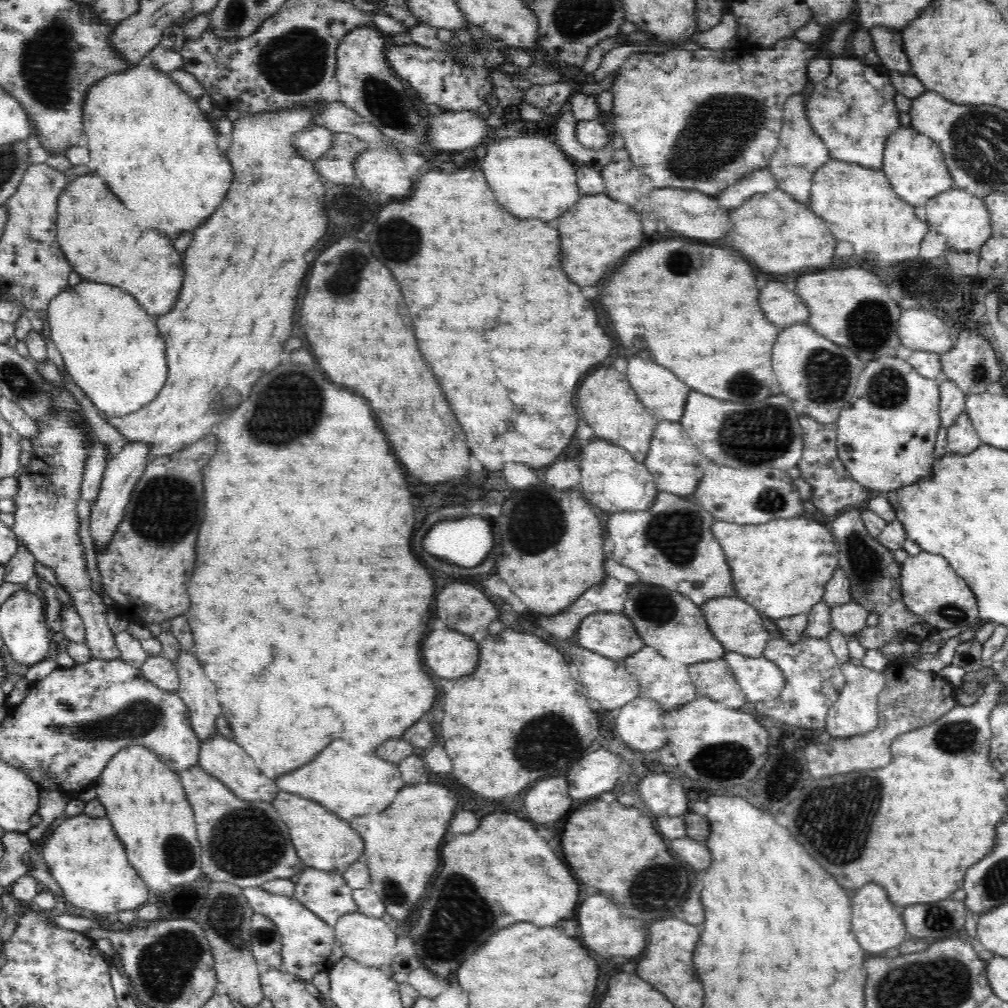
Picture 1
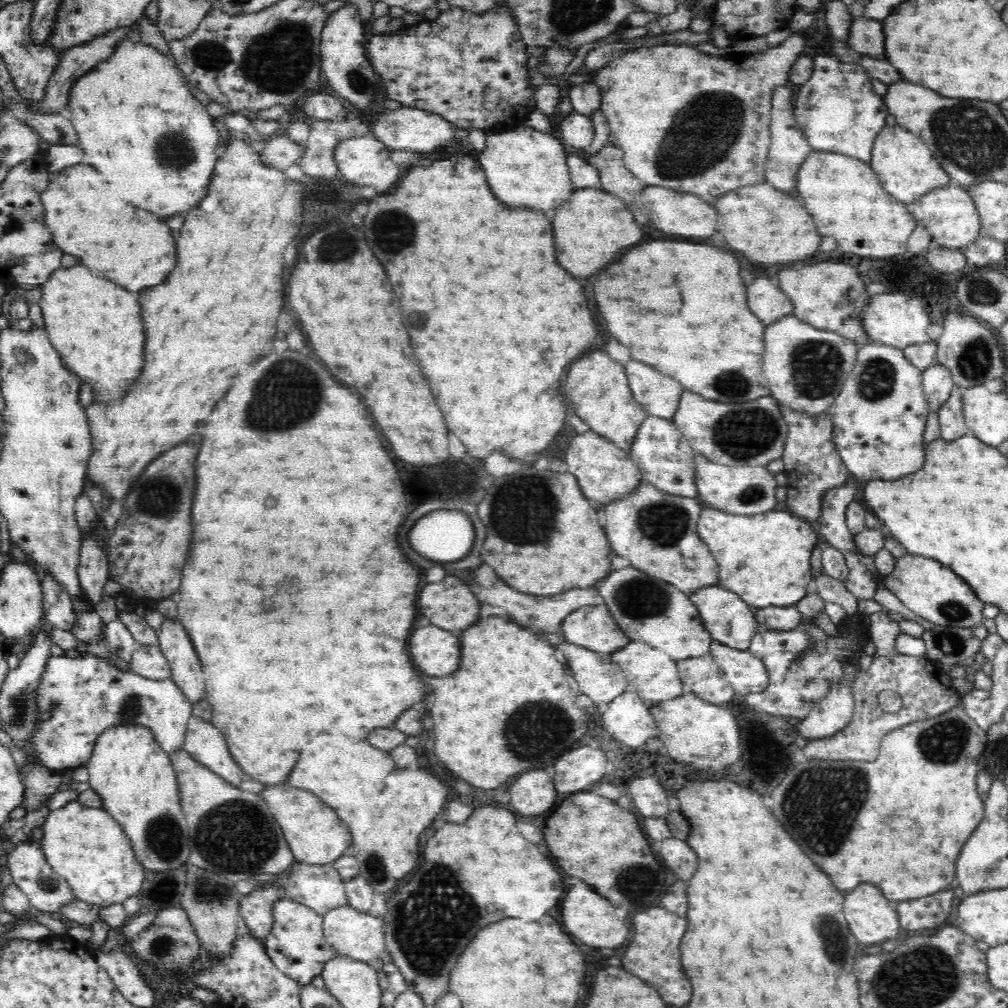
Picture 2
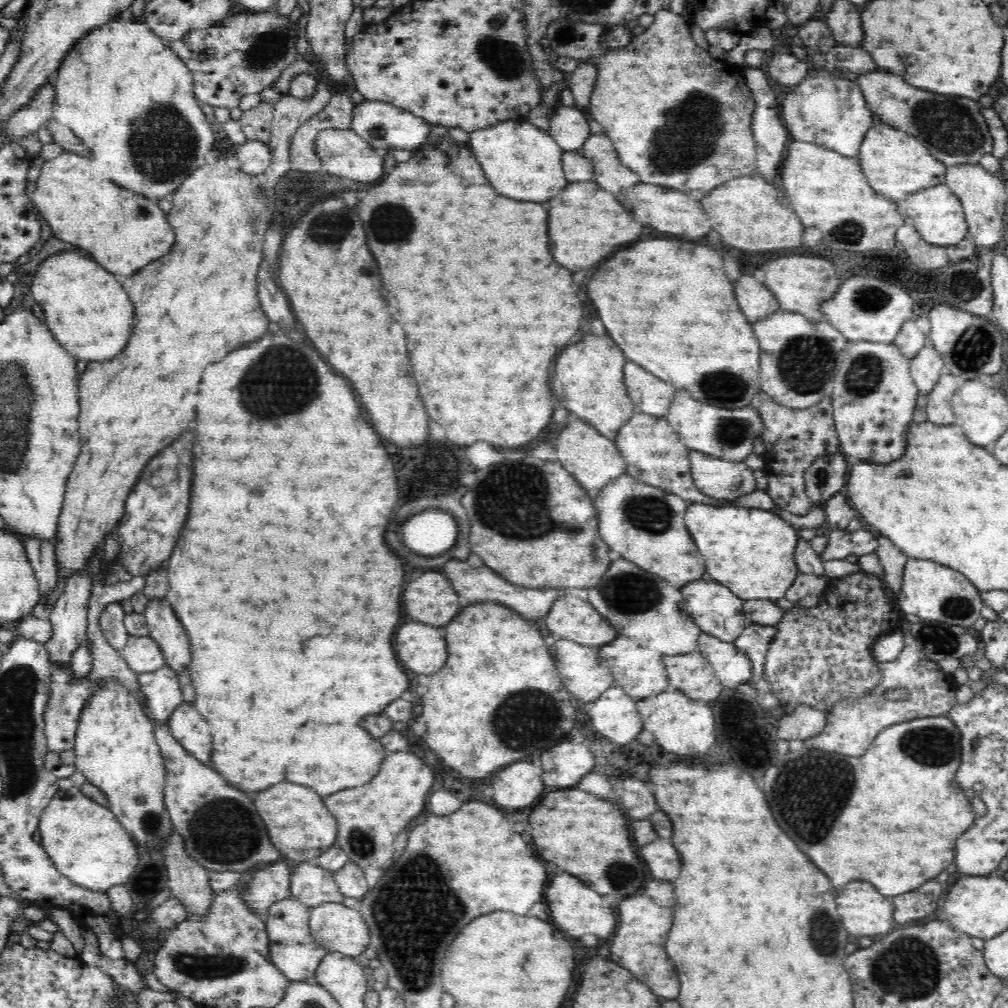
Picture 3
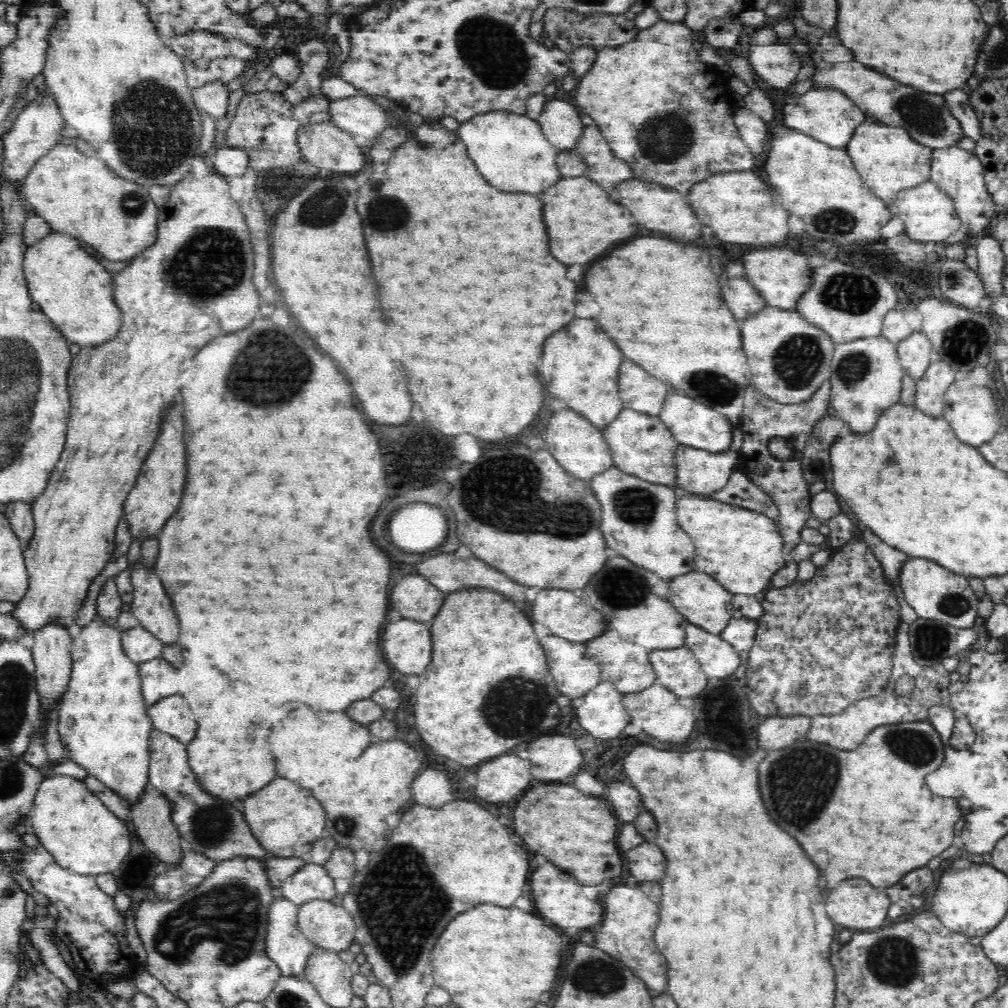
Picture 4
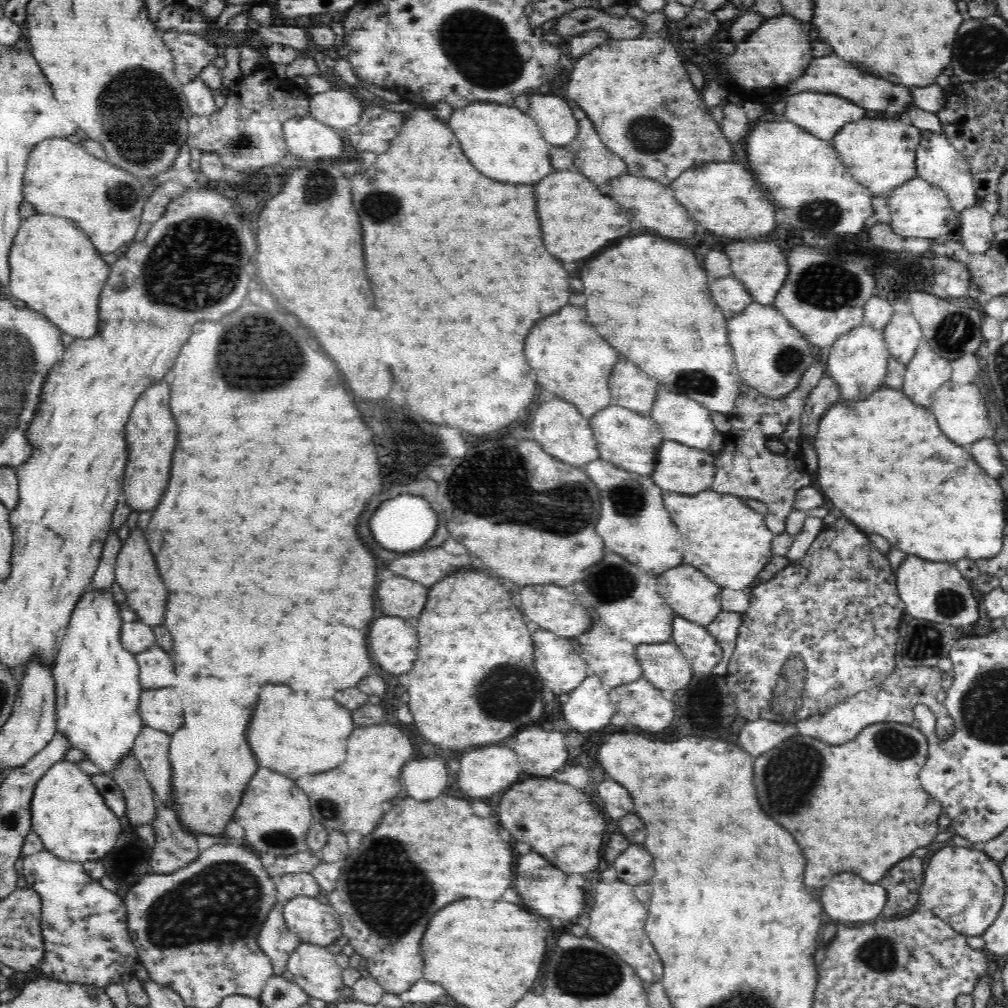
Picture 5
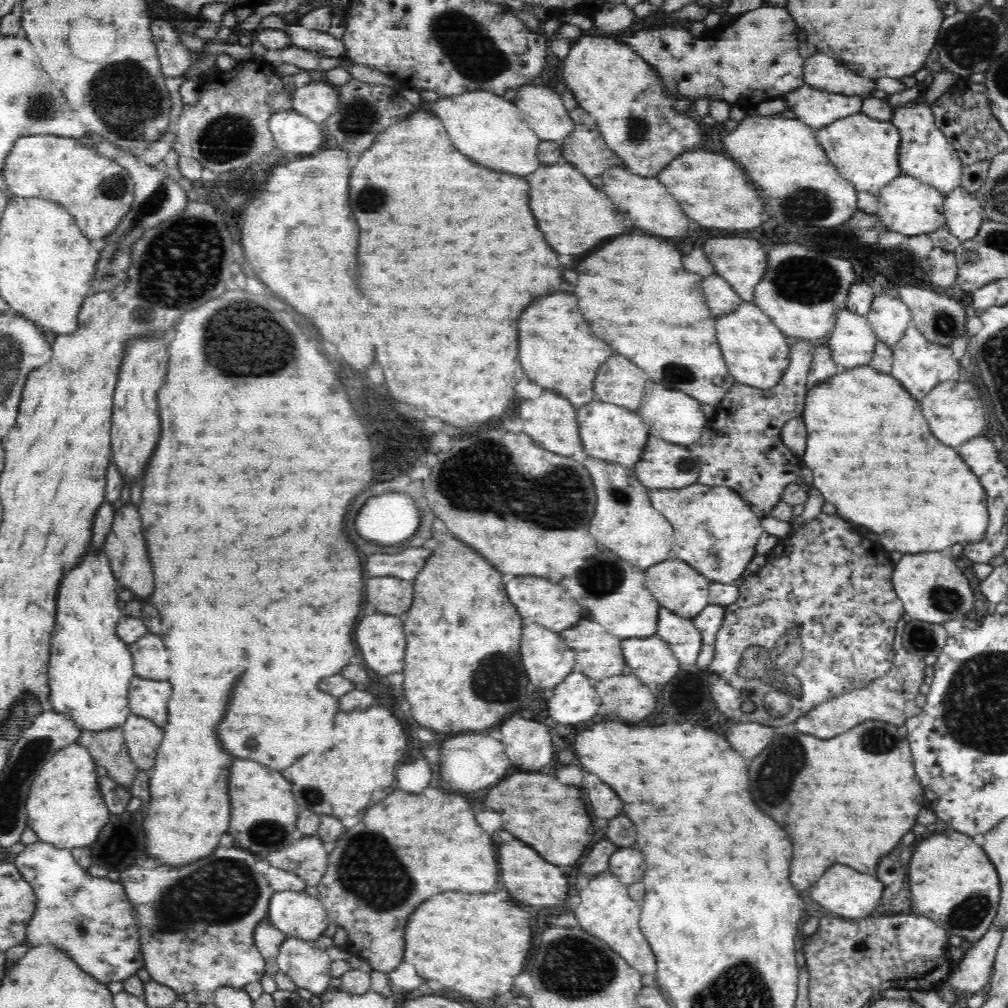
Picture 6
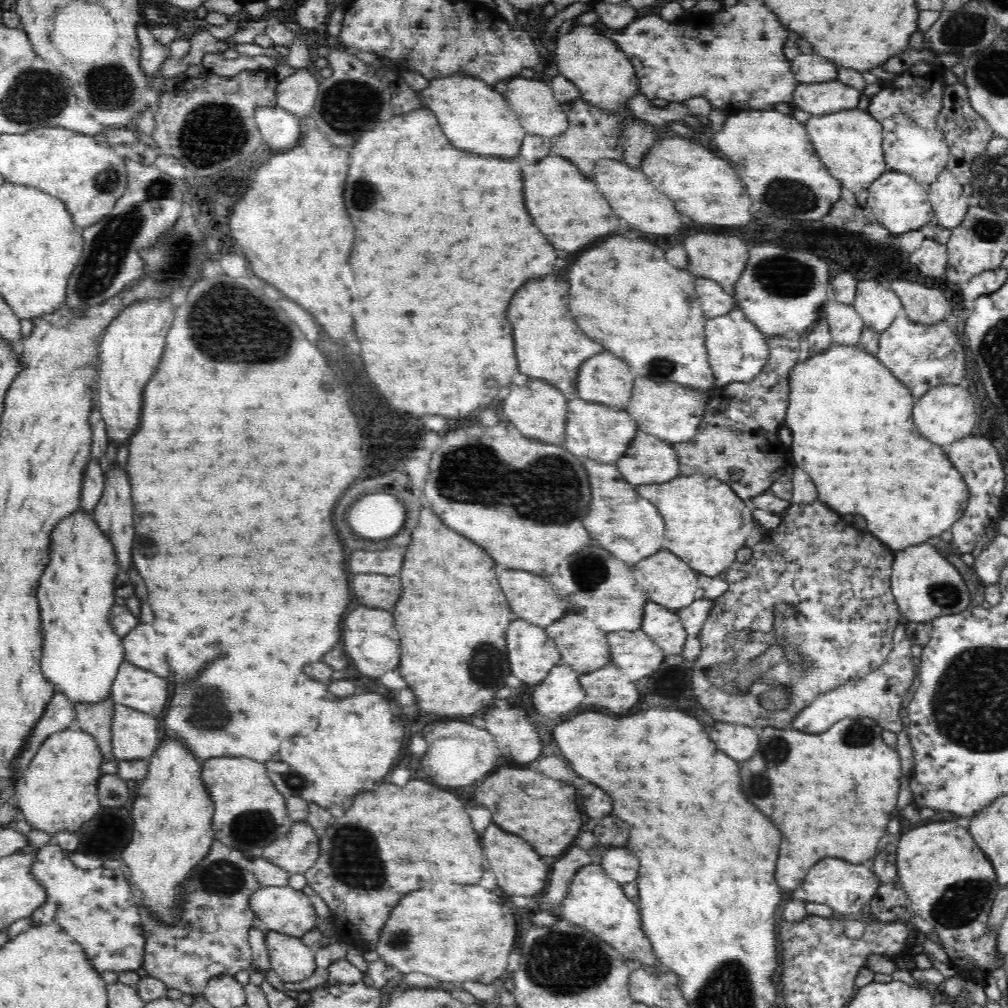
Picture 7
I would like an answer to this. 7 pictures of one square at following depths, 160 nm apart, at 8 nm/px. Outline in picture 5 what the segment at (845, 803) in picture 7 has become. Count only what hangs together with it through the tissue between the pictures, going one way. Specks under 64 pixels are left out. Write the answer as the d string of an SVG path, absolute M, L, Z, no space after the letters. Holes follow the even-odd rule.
M898 723L872 724L844 746L830 745L808 736L792 736L754 762L754 784L758 800L768 816L792 832L806 856L806 886L822 887L834 872L856 872L863 880L876 883L900 860L934 842L942 806L928 804L928 794L920 788L919 772L926 762L928 740L919 728Z

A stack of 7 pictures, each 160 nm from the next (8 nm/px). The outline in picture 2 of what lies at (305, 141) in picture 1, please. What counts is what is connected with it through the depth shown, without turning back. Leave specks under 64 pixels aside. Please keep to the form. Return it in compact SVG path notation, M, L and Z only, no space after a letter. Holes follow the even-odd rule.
M275 133L267 141L262 151L259 152L262 163L268 167L277 168L277 170L283 170L292 164L297 164L305 148L304 143L297 144L278 133Z

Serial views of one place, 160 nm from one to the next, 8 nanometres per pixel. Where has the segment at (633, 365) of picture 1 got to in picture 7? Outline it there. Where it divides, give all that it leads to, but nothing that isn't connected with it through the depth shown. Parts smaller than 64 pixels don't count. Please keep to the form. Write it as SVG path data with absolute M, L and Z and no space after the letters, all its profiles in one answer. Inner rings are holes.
M600 352L578 366L575 394L580 399L624 411L635 378L628 364L610 352Z

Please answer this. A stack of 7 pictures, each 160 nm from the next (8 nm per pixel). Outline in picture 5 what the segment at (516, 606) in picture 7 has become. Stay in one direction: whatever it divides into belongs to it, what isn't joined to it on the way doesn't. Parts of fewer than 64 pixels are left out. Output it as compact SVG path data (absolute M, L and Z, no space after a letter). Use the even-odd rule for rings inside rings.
M528 584L520 589L520 602L526 620L532 621L558 636L572 639L593 626L588 609L584 607L572 590L550 584Z

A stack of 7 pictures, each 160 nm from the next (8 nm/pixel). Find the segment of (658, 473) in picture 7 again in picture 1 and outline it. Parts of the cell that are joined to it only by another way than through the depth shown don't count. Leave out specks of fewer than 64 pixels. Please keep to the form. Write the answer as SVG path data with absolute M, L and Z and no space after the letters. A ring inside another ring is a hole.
M707 461L693 494L694 501L710 512L715 520L733 521L734 524L766 524L776 518L794 518L804 514L803 500L792 477L777 468L738 469Z

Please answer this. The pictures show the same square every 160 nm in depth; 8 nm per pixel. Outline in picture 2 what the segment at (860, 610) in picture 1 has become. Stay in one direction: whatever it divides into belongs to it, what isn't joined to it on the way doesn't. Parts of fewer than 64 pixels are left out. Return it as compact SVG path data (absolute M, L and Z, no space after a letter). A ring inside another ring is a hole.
M825 572L814 580L812 578L812 588L818 592L822 601L837 604L841 606L848 616L855 616L859 614L858 599L856 599L852 592L849 592L844 583L841 583L835 578L830 578Z

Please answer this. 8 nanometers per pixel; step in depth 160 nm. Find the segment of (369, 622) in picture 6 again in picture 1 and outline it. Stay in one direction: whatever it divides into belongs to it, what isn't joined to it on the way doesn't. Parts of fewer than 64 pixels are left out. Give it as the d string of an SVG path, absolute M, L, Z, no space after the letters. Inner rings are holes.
M434 630L422 644L426 666L440 678L458 678L474 672L479 661L478 643L454 630Z

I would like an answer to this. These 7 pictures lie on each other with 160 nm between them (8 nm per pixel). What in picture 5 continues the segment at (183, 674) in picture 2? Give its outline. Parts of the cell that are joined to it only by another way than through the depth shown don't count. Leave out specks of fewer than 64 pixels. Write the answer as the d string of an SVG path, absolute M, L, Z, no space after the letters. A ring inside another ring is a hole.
M137 526L129 537L122 543L116 556L114 566L114 578L124 593L130 609L135 612L137 619L150 627L160 626L164 624L164 612L166 612L166 586L162 584L158 570L156 570L156 562L154 556L146 544L146 536L144 531L140 532Z

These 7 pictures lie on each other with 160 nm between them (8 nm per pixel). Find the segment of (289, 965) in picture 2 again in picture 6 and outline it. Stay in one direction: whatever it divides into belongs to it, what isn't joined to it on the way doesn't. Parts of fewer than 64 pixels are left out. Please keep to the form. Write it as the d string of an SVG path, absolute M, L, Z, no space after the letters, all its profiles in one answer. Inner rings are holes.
M267 919L261 920L253 932L254 944L262 956L265 958L266 970L271 977L279 970L276 964L279 945L288 937L284 932L279 931Z

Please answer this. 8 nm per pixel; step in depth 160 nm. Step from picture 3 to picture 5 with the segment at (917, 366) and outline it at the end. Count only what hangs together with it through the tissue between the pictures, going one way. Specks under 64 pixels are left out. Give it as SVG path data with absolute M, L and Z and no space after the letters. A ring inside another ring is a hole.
M893 313L892 316L890 316L890 320L888 320L888 324L882 328L882 335L884 335L884 341L886 341L886 346L891 356L905 365L912 360L918 344L924 342L920 323L913 314L900 316L897 313Z

